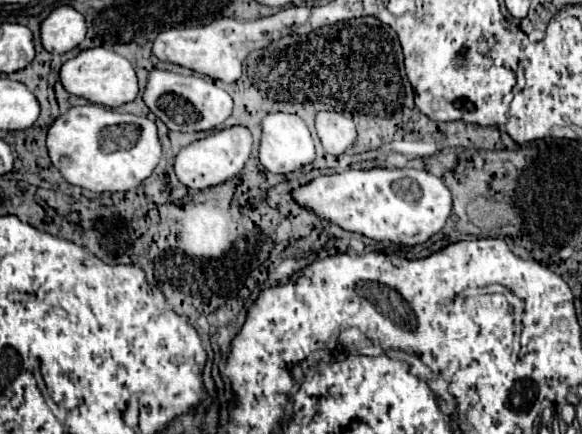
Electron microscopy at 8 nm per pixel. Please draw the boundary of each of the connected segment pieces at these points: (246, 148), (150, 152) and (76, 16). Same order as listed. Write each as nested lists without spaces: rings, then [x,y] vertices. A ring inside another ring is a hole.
[[[229,127],[207,137],[195,139],[187,147],[183,147],[173,163],[177,179],[189,189],[207,189],[211,185],[219,185],[231,177],[235,177],[251,155],[251,133],[247,127]]]
[[[103,105],[71,107],[47,131],[47,151],[53,167],[71,185],[89,191],[129,191],[141,185],[161,157],[157,127],[147,117],[123,115]]]
[[[59,5],[41,21],[41,45],[49,53],[67,53],[85,39],[85,17],[69,5]]]

